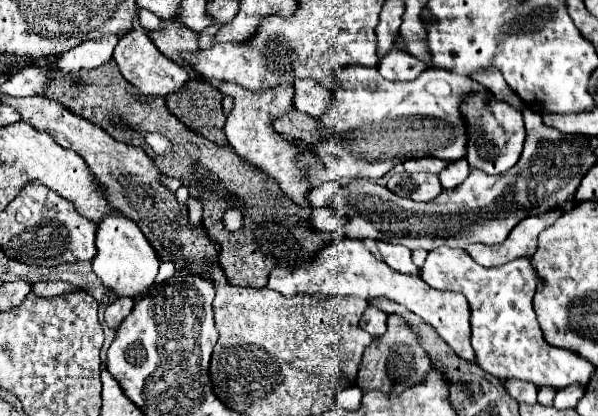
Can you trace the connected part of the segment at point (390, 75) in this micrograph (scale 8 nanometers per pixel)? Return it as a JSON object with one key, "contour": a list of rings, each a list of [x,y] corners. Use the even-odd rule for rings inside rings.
{"contour":[[[398,35],[394,39],[394,47],[380,59],[380,65],[378,65],[380,75],[388,81],[412,81],[418,75],[422,75],[422,71],[430,69],[420,59],[414,59],[414,55],[410,55],[400,43],[402,43],[402,37]]]}

